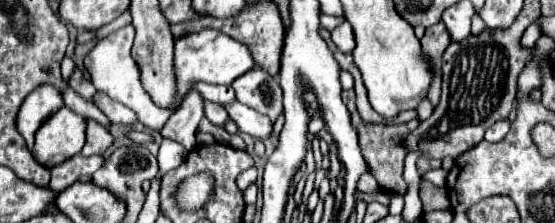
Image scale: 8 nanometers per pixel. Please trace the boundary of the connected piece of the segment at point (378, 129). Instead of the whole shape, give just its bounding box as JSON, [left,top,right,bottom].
[342,89,418,193]

